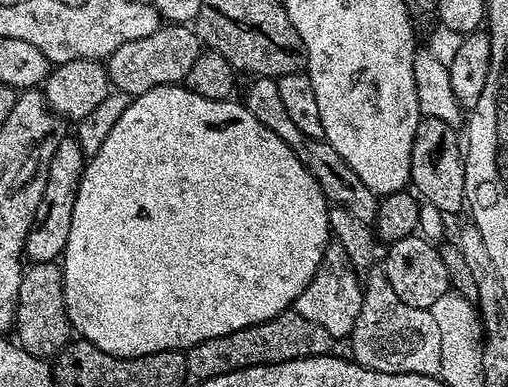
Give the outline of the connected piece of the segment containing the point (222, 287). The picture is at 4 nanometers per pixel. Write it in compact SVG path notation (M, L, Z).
M181 84L159 85L142 95L131 98L126 111L122 111L122 115L118 118L118 123L114 123L110 135L106 135L102 147L98 147L94 156L87 158L84 174L78 183L78 195L74 199L74 219L70 219L70 239L66 239L66 247L62 254L62 268L64 270L66 311L75 336L89 341L94 347L98 347L115 357L145 357L151 353L161 353L171 349L187 351L206 339L218 339L218 335L230 335L230 331L238 331L242 327L250 327L254 323L262 323L266 319L278 315L283 309L295 306L298 295L302 295L302 291L308 286L310 279L314 279L314 275L318 271L318 263L322 263L322 255L330 240L329 208L330 203L324 197L322 187L318 187L314 175L310 175L310 171L306 171L306 167L300 162L298 155L294 155L294 151L290 151L290 147L286 147L286 143L282 143L282 139L278 139L278 135L274 135L274 131L270 131L270 127L262 127L262 123L258 123L258 119L254 119L254 115L250 115L248 108L239 100L215 101L214 99L206 99L202 95L192 93Z

